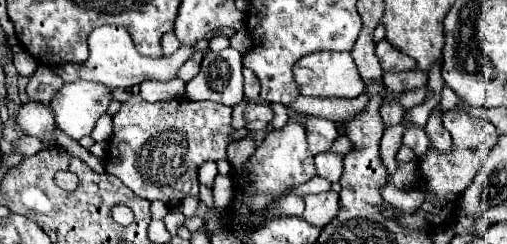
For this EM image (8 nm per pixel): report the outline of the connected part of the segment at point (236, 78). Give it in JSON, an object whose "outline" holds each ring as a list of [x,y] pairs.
{"outline":[[[234,48],[210,52],[202,60],[200,72],[186,84],[190,100],[212,100],[236,106],[244,100],[242,54]]]}

